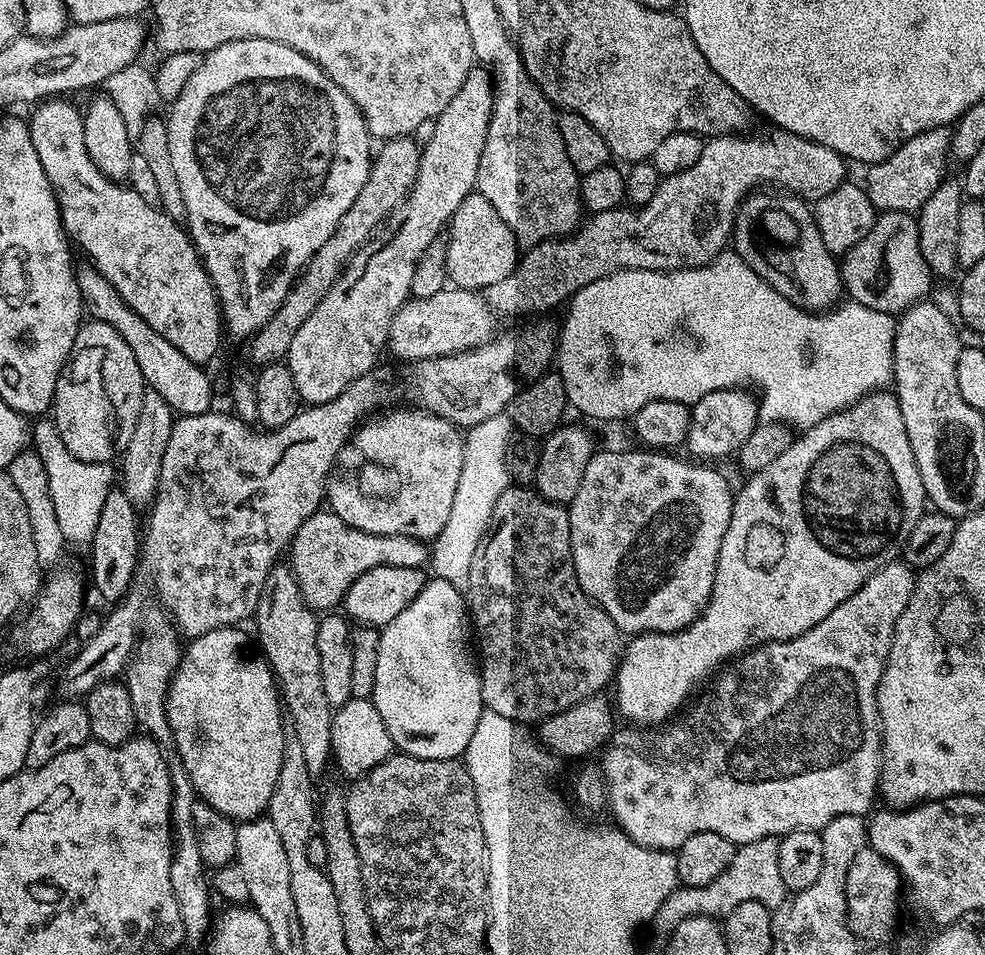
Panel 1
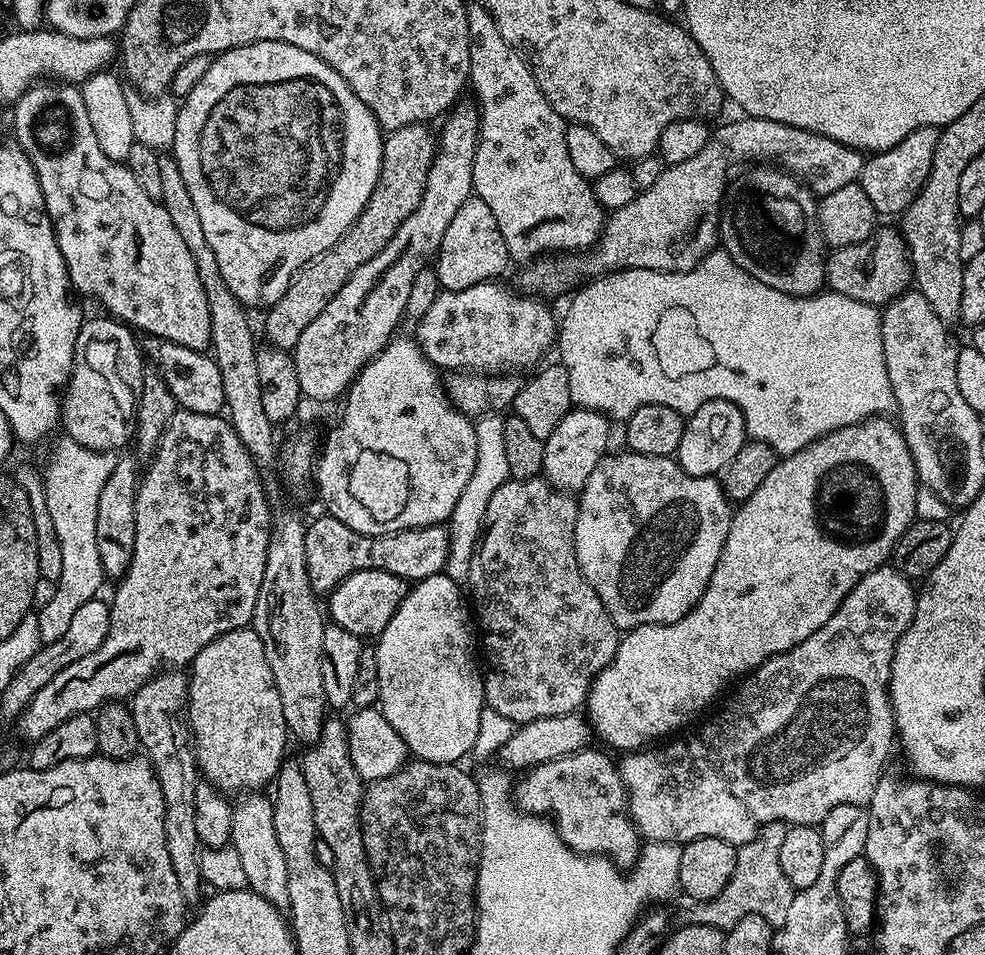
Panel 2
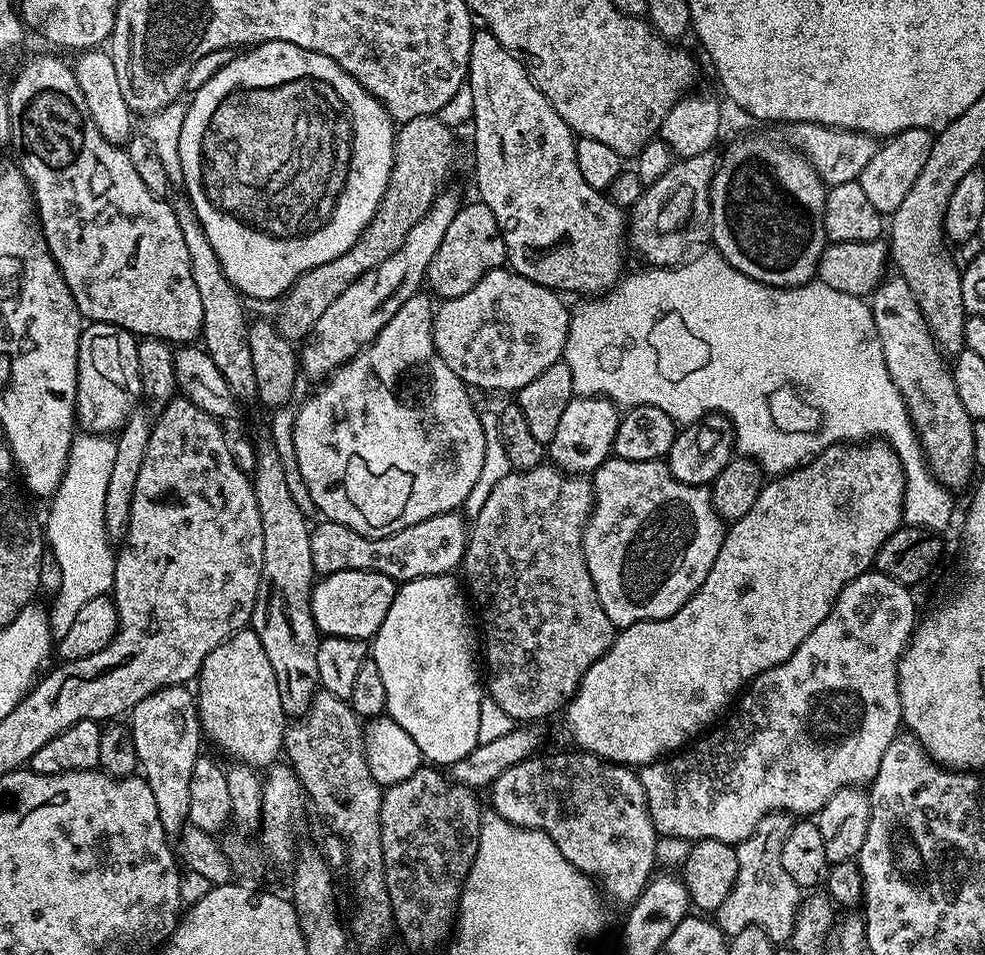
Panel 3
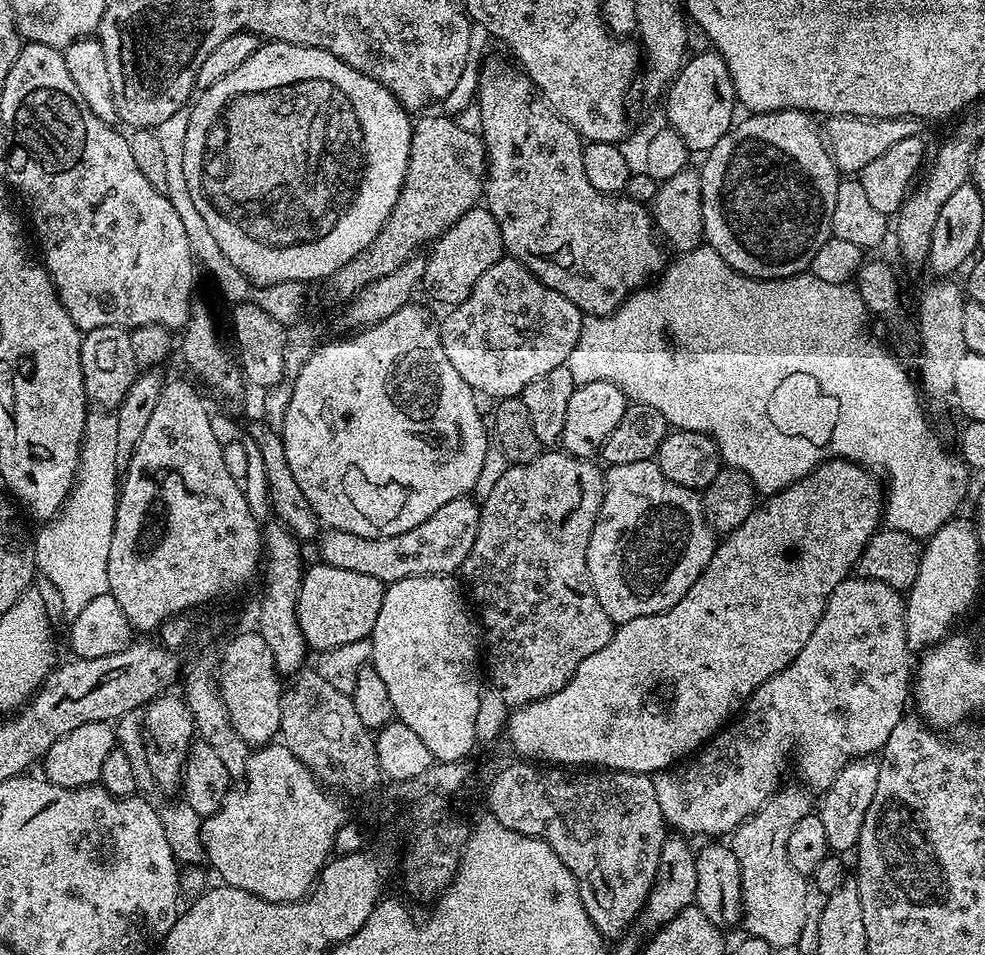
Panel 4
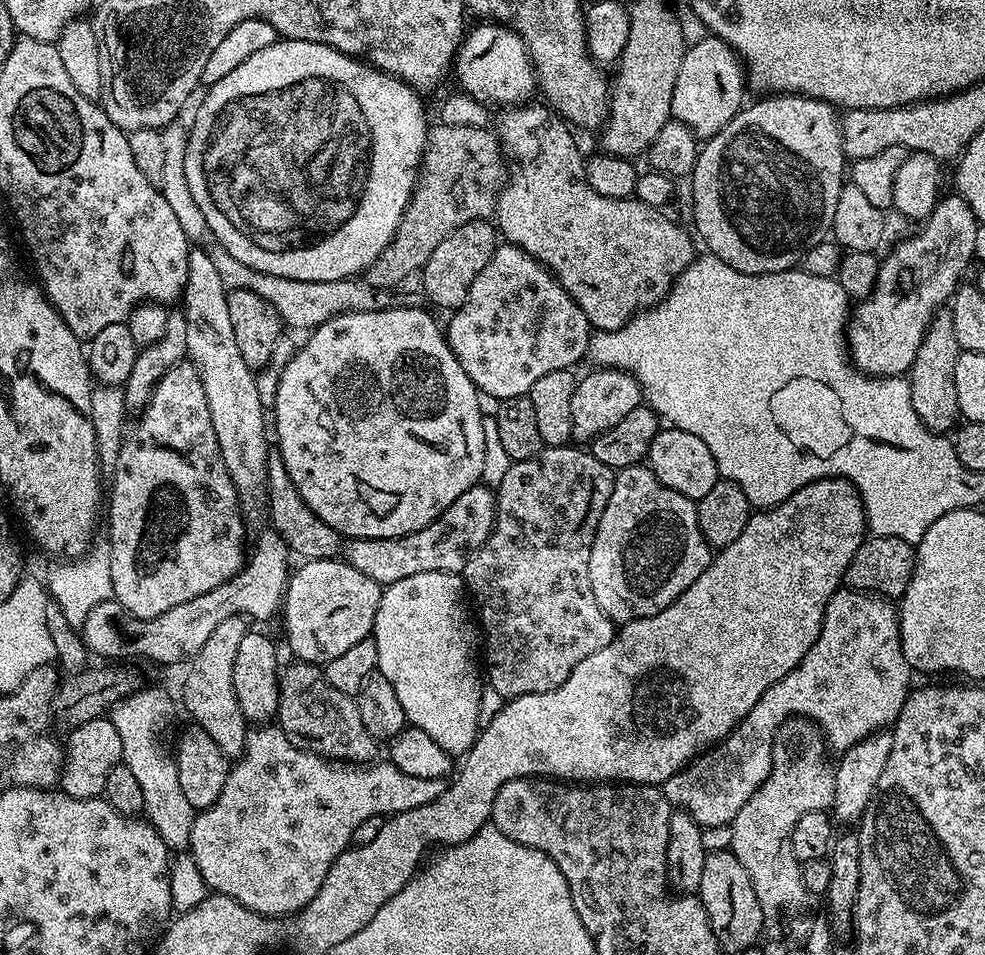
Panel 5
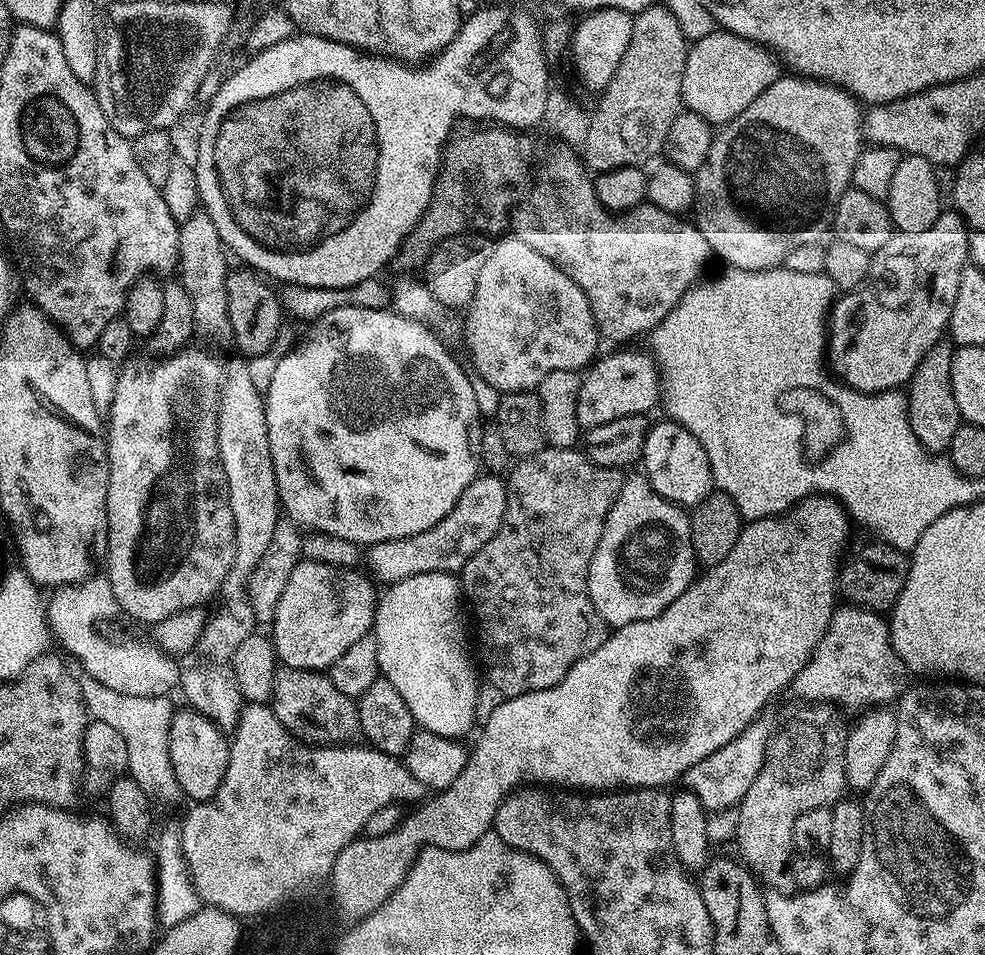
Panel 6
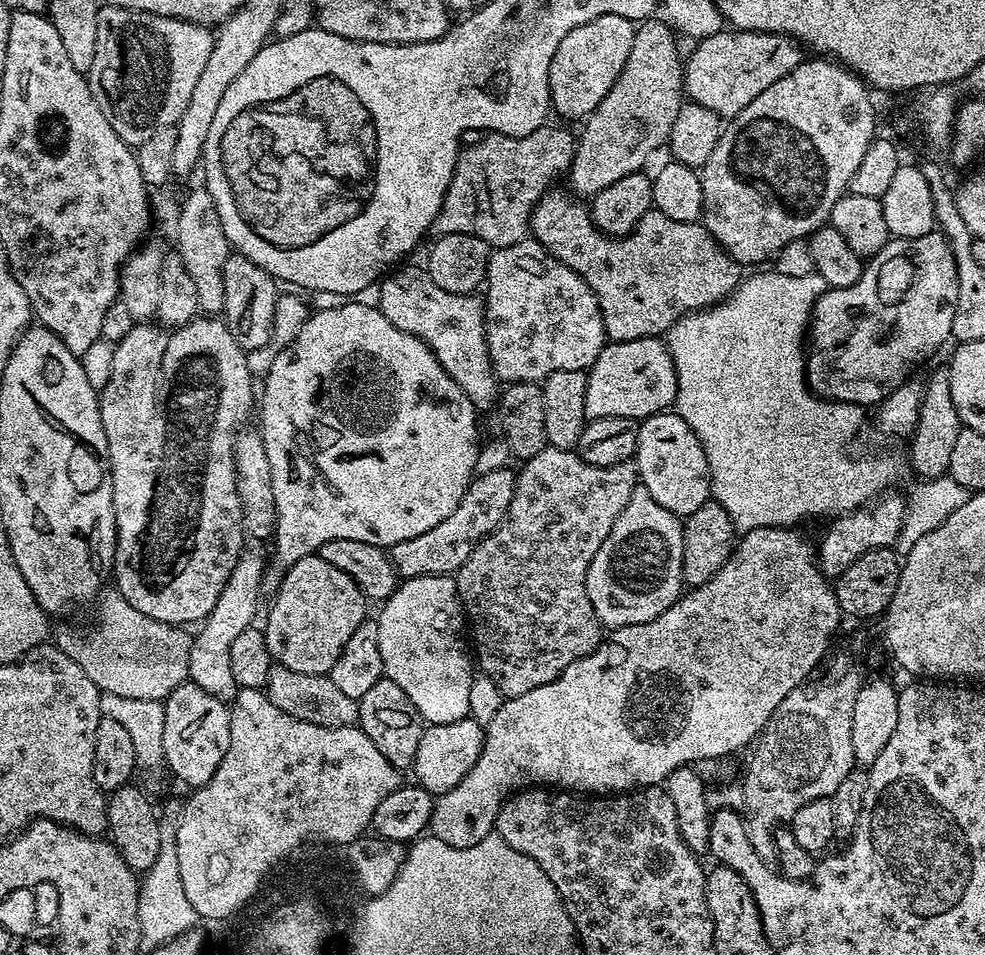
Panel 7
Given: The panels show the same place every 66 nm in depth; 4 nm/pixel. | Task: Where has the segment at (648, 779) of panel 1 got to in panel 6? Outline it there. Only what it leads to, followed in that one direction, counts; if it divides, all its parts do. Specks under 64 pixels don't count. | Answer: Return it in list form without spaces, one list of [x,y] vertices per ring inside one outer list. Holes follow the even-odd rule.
[[[840,606],[832,613],[826,634],[822,634],[814,654],[792,679],[790,688],[804,702],[823,702],[841,709],[867,710],[891,705],[906,687],[904,676],[904,663],[892,648],[889,621],[869,608]],[[757,718],[749,728],[742,730],[742,734],[738,734],[738,738],[726,742],[722,750],[714,750],[714,754],[702,758],[702,762],[690,766],[690,770],[682,777],[683,787],[696,795],[698,802],[702,802],[709,813],[735,809],[743,800],[746,790],[750,790],[750,785],[758,776],[758,770],[762,768],[769,731],[769,721],[767,724],[764,718]]]

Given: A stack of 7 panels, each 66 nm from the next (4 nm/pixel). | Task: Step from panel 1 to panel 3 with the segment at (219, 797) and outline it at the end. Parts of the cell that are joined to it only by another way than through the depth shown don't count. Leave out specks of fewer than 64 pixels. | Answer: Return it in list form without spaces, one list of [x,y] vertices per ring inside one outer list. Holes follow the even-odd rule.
[[[251,630],[235,632],[222,646],[214,646],[206,654],[198,677],[198,707],[200,710],[200,731],[208,736],[233,761],[249,764],[257,770],[267,769],[281,759],[284,750],[284,730],[286,717],[282,710],[282,698],[278,698],[278,678],[274,678],[274,666],[258,642],[258,634]]]

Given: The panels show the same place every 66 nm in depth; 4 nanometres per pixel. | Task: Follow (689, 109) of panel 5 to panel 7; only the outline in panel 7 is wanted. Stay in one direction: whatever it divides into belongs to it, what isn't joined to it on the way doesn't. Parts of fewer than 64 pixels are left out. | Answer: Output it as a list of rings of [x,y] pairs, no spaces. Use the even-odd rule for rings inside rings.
[[[725,30],[708,36],[695,45],[692,53],[687,53],[684,66],[684,92],[691,103],[698,106],[706,106],[708,110],[714,110],[722,118],[737,116],[766,86],[774,86],[778,78],[790,74],[802,62],[802,48],[797,41],[790,36],[781,35],[779,32],[741,32],[739,30]]]

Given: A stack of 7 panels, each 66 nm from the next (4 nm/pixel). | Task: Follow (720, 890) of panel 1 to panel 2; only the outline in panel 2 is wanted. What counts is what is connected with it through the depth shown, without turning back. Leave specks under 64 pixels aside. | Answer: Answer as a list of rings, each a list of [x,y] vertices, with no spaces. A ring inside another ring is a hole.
[[[782,822],[767,824],[750,843],[739,845],[730,882],[726,882],[722,894],[718,894],[714,899],[691,905],[691,923],[727,930],[734,926],[734,922],[746,918],[746,914],[758,914],[766,918],[766,922],[770,922],[773,930],[779,930],[786,922],[786,913],[790,910],[790,902],[794,895],[786,874],[782,874],[782,862],[778,862],[778,853],[782,850],[782,842],[788,829],[789,825]]]

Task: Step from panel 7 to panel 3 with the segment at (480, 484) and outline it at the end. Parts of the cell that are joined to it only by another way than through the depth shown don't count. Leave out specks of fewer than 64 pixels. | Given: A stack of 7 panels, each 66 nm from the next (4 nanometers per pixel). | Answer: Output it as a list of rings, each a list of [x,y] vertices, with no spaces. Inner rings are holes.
[[[459,511],[443,512],[434,518],[426,518],[389,536],[363,536],[338,522],[324,520],[317,528],[315,525],[311,529],[310,558],[314,558],[314,566],[320,574],[362,570],[386,574],[397,582],[446,576],[455,573],[463,565],[469,531],[469,521]]]

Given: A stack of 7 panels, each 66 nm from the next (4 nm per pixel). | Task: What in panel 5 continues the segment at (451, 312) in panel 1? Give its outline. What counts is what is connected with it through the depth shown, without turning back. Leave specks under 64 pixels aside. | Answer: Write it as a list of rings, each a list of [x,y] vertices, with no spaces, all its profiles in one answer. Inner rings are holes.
[[[504,242],[494,250],[490,262],[482,266],[474,286],[470,286],[468,301],[451,313],[446,324],[446,339],[454,358],[466,370],[476,391],[485,397],[493,396],[499,402],[506,398],[528,395],[529,390],[550,370],[571,369],[588,354],[588,342],[594,335],[586,314],[566,294],[566,290],[543,264],[513,244]]]

